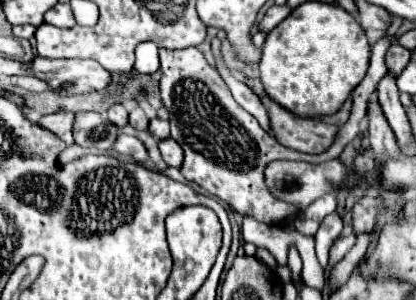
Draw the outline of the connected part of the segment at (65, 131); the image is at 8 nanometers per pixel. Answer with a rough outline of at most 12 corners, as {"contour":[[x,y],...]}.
{"contour":[[57,111],[39,119],[45,129],[73,145],[75,113]]}

